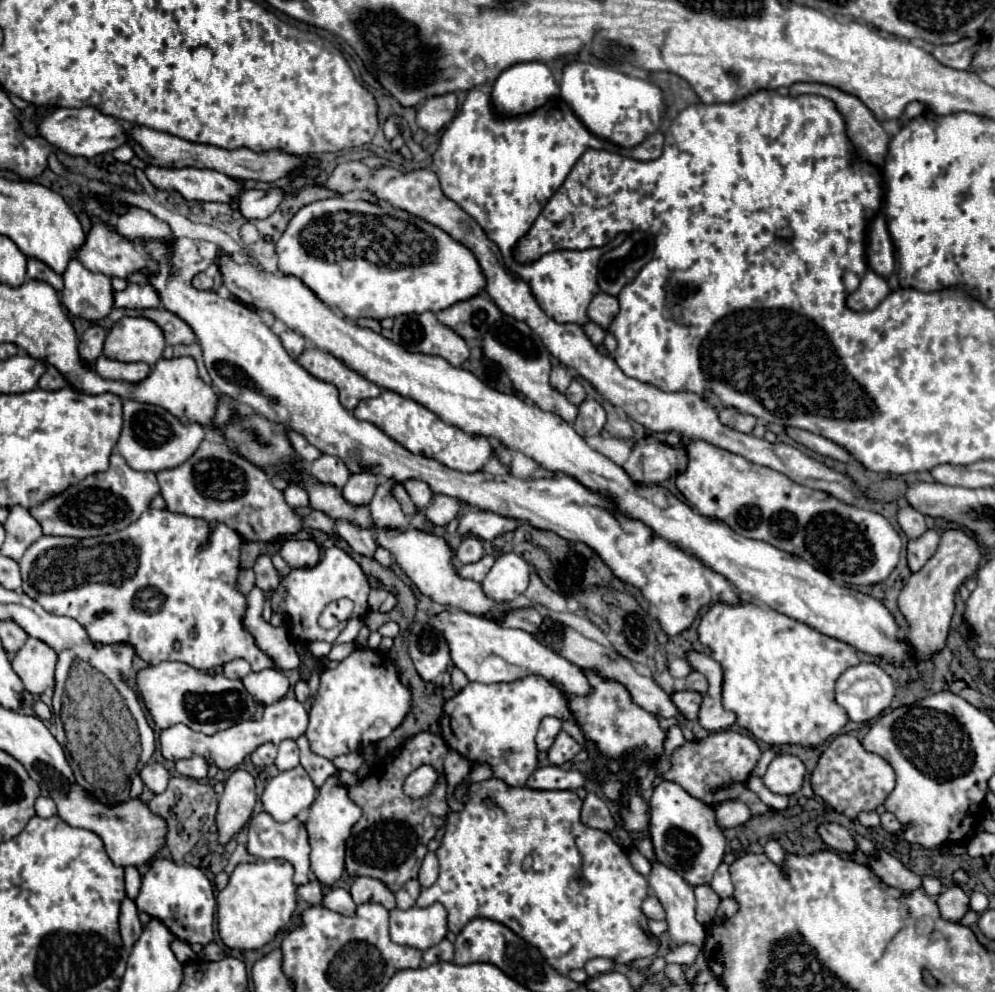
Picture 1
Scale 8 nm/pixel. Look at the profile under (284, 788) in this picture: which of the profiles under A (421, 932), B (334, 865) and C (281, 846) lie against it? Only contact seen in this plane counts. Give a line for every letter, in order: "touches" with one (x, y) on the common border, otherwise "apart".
A: apart
B: touches (313, 801)
C: touches (276, 819)

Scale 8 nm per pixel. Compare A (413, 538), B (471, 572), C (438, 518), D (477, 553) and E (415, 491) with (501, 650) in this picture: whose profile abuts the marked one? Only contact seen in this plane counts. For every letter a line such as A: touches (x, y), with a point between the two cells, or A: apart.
A: touches (472, 613)
B: apart
C: apart
D: apart
E: apart

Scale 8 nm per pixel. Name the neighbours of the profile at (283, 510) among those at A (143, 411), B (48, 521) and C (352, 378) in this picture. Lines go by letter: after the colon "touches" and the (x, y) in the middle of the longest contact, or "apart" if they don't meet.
A: touches (183, 461)
B: touches (157, 482)
C: apart

